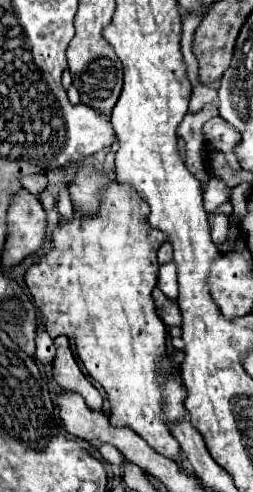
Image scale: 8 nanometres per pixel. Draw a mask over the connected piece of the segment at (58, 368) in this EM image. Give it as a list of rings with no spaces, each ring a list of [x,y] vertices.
[[[66,336],[54,338],[54,346],[56,346],[56,356],[52,360],[52,374],[54,374],[54,380],[58,382],[58,386],[82,394],[88,408],[102,410],[102,396],[88,382],[88,378],[80,372],[80,366],[76,364],[74,354],[70,350],[68,338]]]

